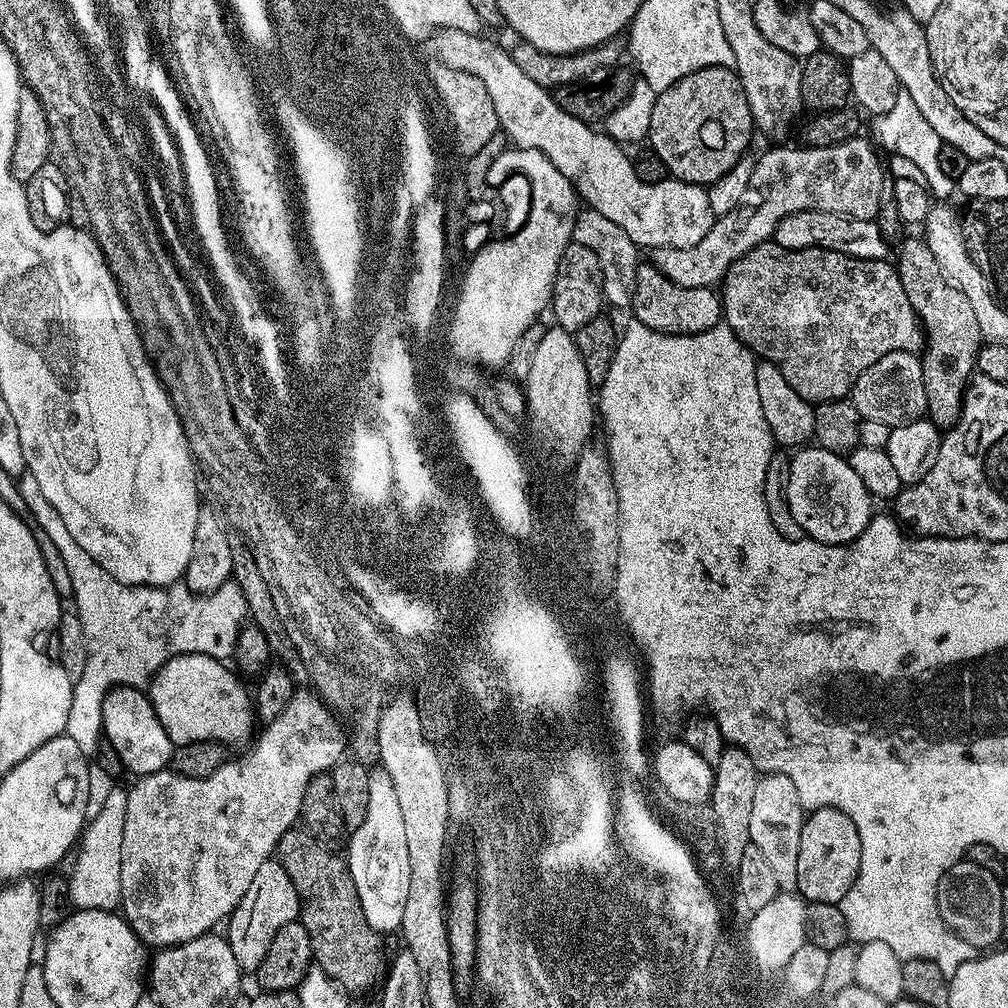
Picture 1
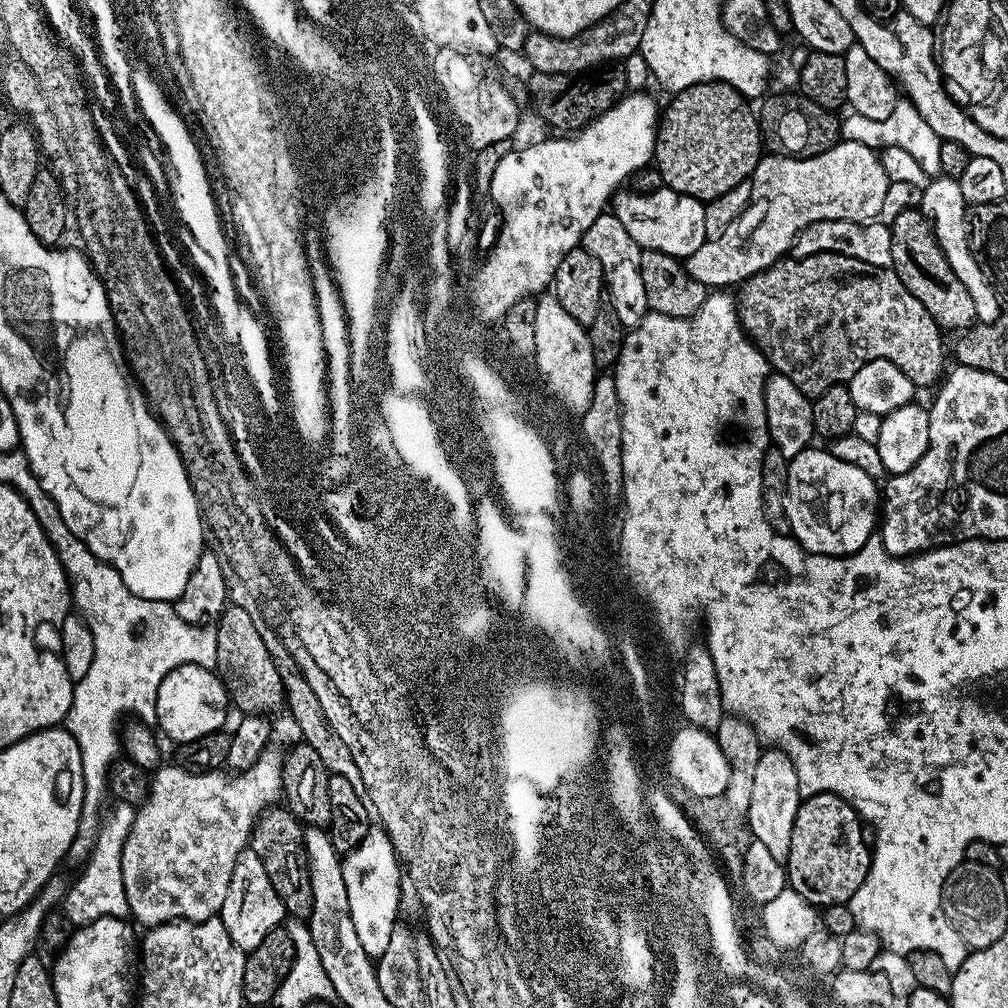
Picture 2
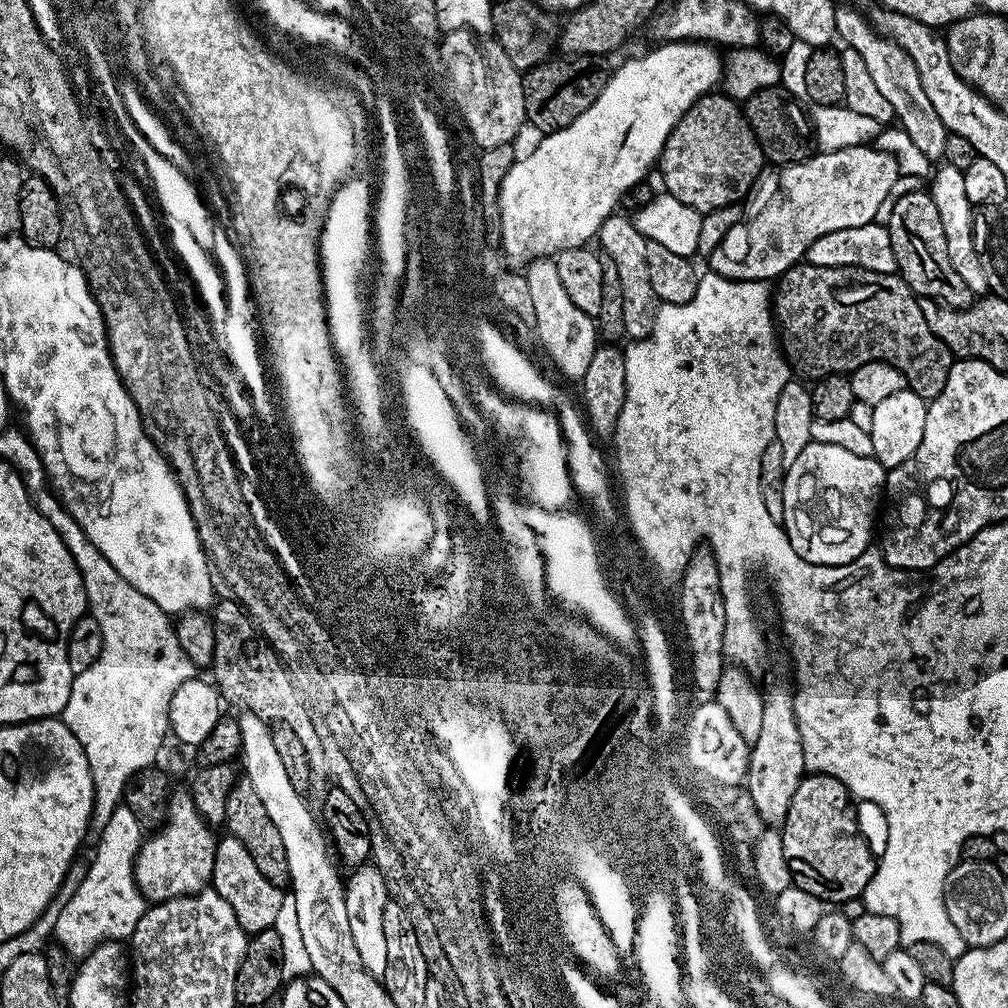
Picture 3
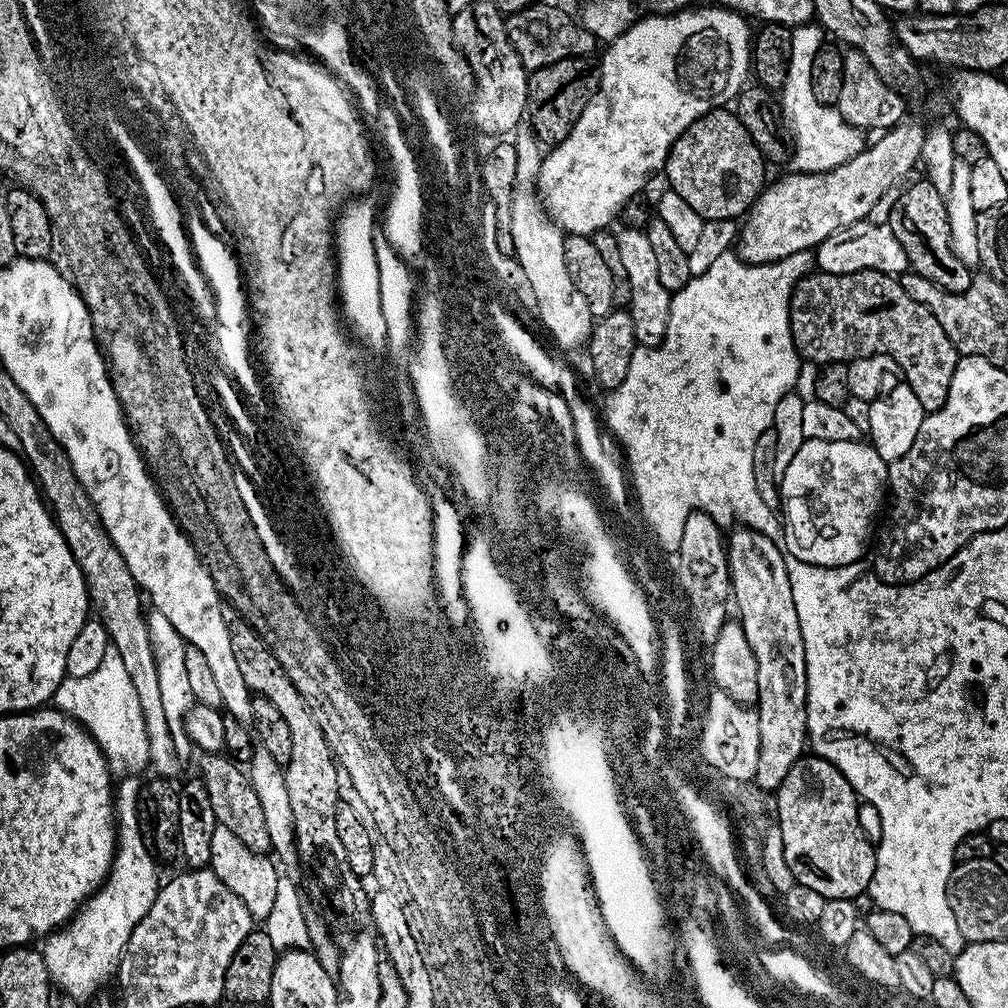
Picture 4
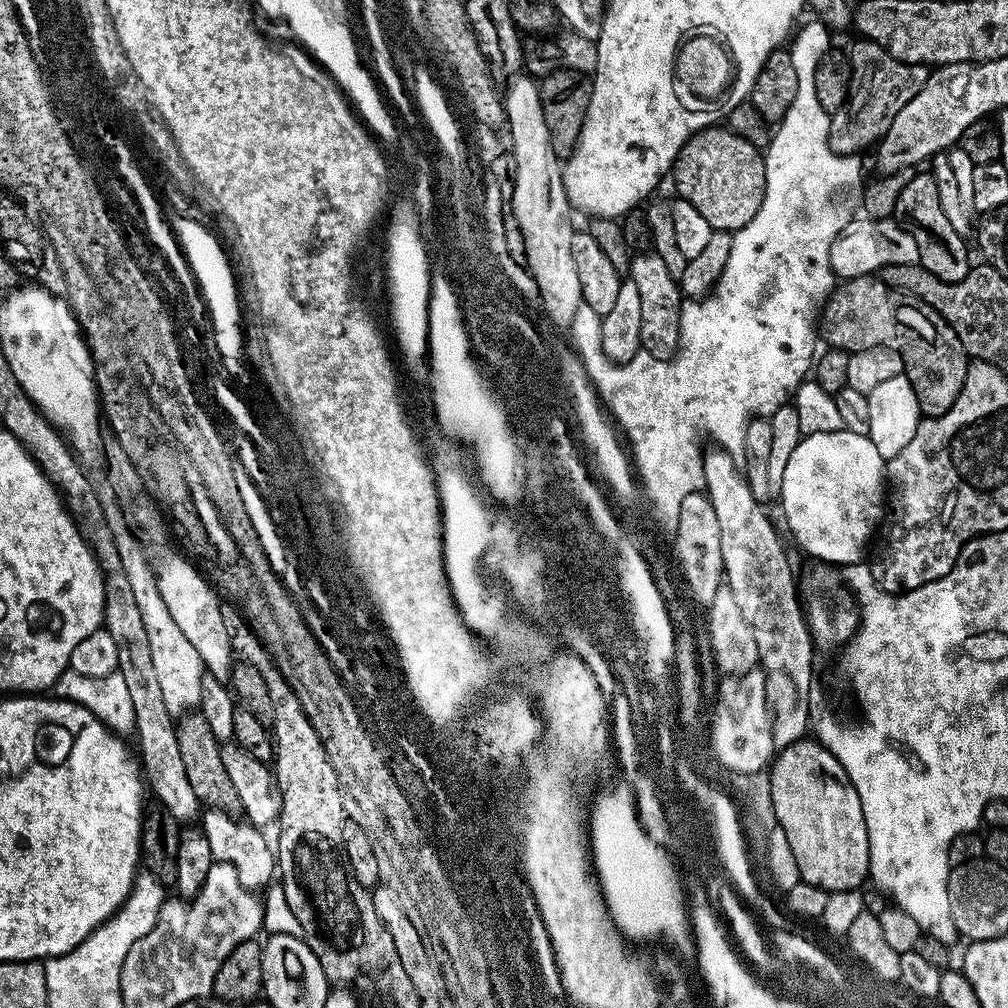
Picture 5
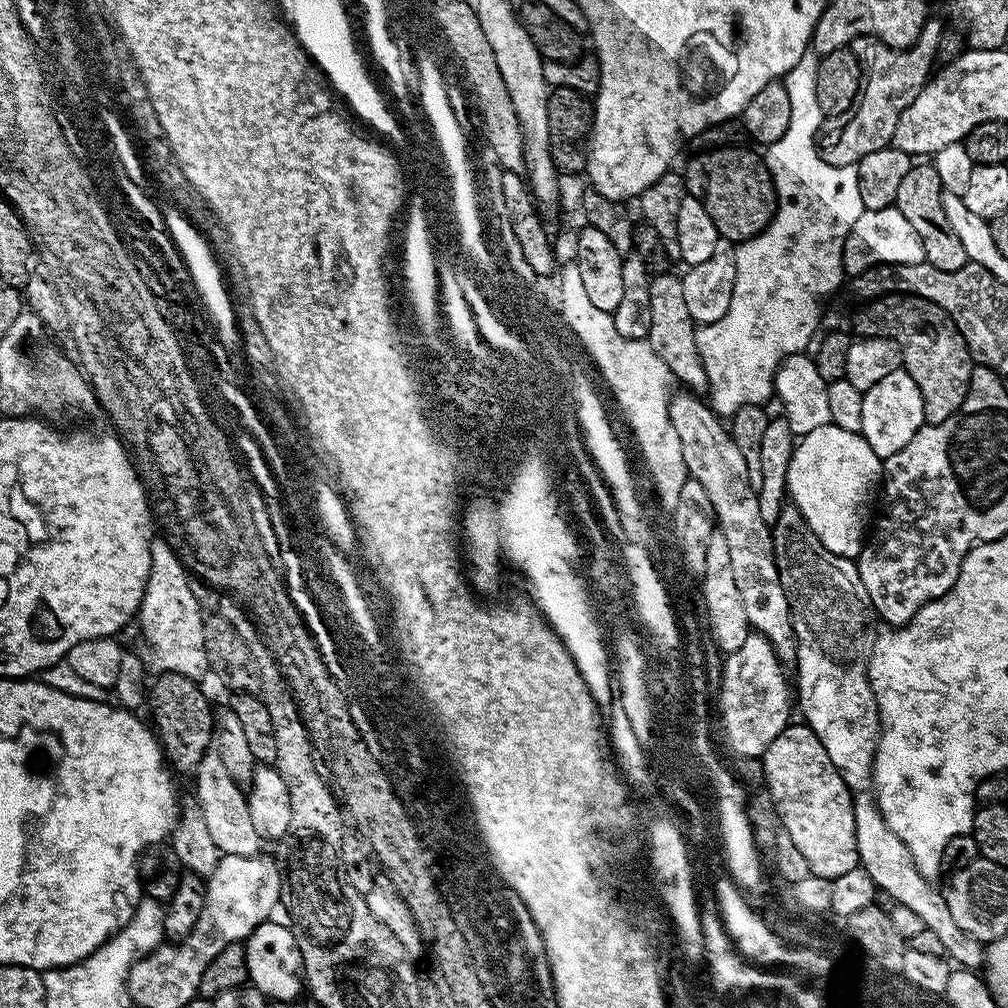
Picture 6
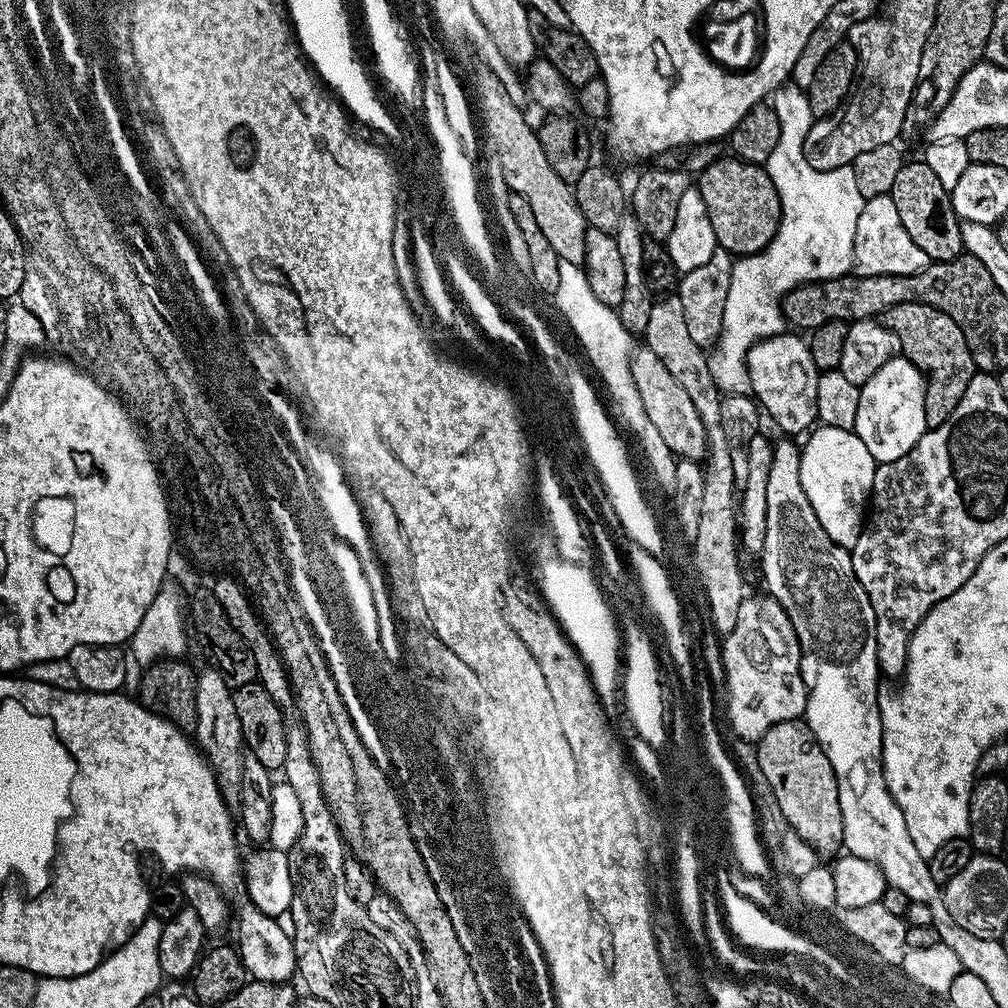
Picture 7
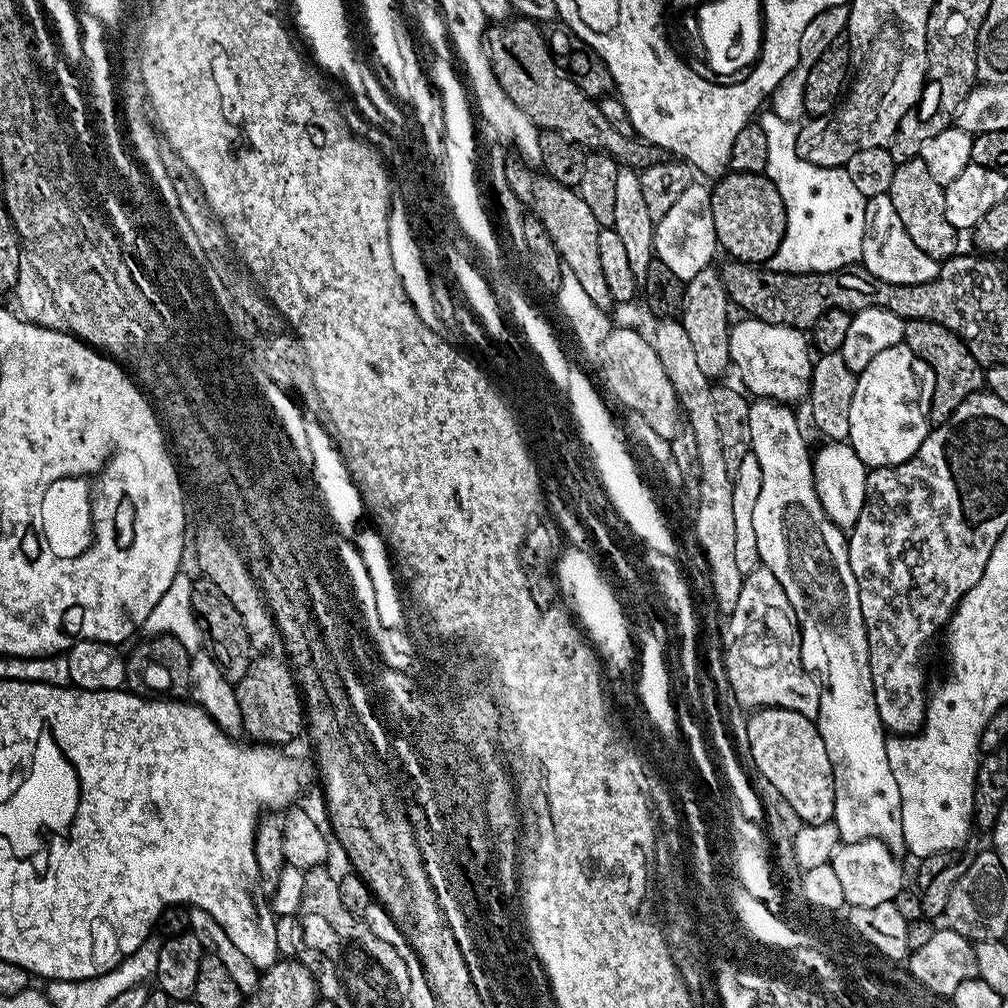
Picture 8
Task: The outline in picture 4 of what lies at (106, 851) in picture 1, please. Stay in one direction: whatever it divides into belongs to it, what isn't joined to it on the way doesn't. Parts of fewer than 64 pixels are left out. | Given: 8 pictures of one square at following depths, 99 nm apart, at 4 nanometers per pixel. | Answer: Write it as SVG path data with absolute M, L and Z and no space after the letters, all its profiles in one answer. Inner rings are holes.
M124 782L115 789L114 792L114 815L116 818L116 854L112 858L112 869L108 871L108 877L103 884L80 905L75 916L64 925L63 928L48 933L43 941L42 951L44 961L48 967L48 975L51 983L59 991L72 996L79 1002L86 1002L97 995L100 983L108 975L117 971L120 955L124 952L126 942L130 934L134 934L134 926L146 918L150 906L154 906L154 898L160 893L162 875L158 869L158 861L151 856L142 842L142 833L138 824L138 810L136 809L136 798L140 792L141 785L136 782Z

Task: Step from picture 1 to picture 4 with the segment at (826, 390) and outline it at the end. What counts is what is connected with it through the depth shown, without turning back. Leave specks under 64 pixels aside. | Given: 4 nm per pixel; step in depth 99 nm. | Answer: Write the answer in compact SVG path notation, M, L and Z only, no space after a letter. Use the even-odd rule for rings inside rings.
M874 269L854 274L830 274L816 270L798 281L792 289L792 304L788 309L794 346L807 363L809 360L815 366L823 366L877 354L889 356L898 362L904 372L904 380L912 387L914 394L918 394L918 402L922 402L925 413L942 410L950 394L950 378L954 378L958 353L950 338L946 338L946 330L938 326L938 318L934 318L926 306L914 302L914 298L906 294L895 275Z

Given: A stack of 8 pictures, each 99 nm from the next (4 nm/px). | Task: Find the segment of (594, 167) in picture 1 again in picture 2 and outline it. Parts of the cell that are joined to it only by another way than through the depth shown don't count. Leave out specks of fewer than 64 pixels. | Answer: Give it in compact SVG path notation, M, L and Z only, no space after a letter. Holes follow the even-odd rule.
M665 187L645 196L631 190L620 190L610 201L611 211L618 222L626 226L630 238L634 238L641 249L658 250L677 258L687 258L694 254L694 250L698 250L698 246L702 246L708 239L704 206L703 200L695 200L693 196L678 194L674 189Z

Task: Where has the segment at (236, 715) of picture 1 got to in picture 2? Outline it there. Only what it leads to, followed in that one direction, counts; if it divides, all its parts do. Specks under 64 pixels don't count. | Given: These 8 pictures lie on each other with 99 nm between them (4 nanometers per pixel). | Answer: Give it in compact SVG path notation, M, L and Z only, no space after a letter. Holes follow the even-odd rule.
M183 664L170 670L170 674L162 678L162 686L158 686L155 723L160 724L161 733L164 731L170 739L185 744L194 738L202 738L202 734L221 731L225 727L228 708L228 692L213 669L197 664Z

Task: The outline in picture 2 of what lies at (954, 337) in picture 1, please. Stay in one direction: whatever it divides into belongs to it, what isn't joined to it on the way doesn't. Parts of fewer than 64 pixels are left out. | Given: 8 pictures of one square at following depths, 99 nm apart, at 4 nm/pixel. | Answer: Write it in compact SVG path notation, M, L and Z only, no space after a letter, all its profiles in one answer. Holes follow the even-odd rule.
M908 208L898 214L890 225L892 232L893 260L891 269L898 274L902 286L926 306L928 313L936 319L941 329L956 328L963 330L977 323L974 314L974 301L966 291L966 286L958 282L954 270L950 270L950 262L942 254L938 246L938 238L932 229L932 222L917 208Z

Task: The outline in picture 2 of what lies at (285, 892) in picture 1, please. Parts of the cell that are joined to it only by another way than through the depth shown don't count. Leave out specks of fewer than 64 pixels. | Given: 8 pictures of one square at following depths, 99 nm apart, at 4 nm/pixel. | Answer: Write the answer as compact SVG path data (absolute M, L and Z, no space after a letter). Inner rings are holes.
M251 850L244 851L234 866L234 874L230 878L230 890L226 890L226 902L222 902L218 918L226 926L230 938L245 954L256 949L262 943L262 938L266 938L266 934L270 934L270 930L281 927L285 923L284 898L274 890L274 886L266 874L266 866L262 866L262 858L258 854L251 852Z

